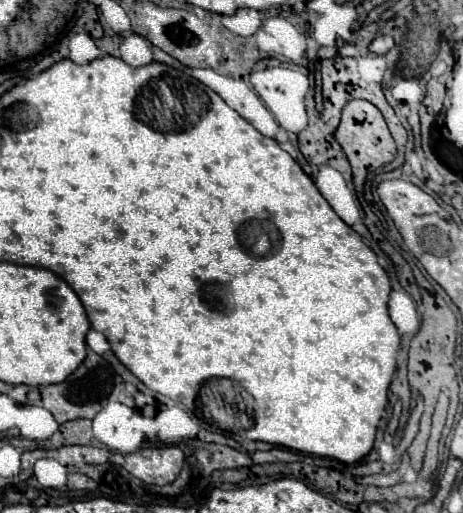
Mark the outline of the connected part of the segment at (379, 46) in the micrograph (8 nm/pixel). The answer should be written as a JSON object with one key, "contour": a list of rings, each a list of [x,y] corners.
{"contour":[[[380,34],[380,36],[376,36],[372,42],[370,42],[370,50],[372,52],[376,52],[376,54],[384,54],[384,52],[388,52],[390,48],[394,46],[394,40],[388,36],[388,34]]]}

